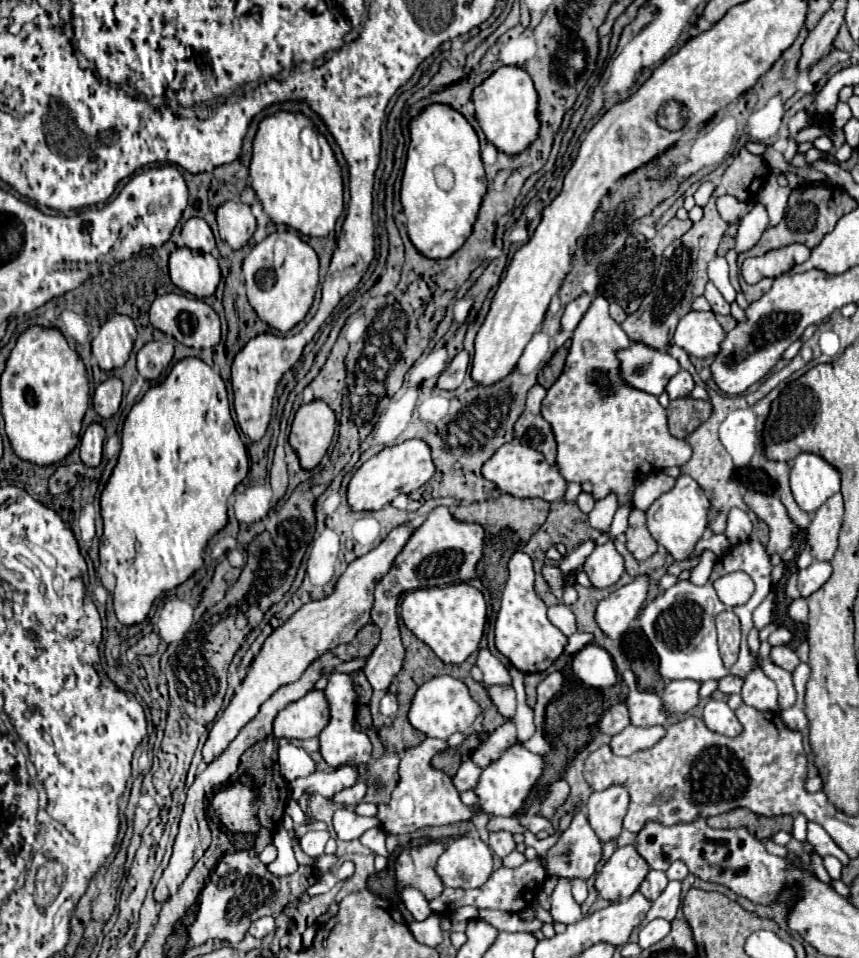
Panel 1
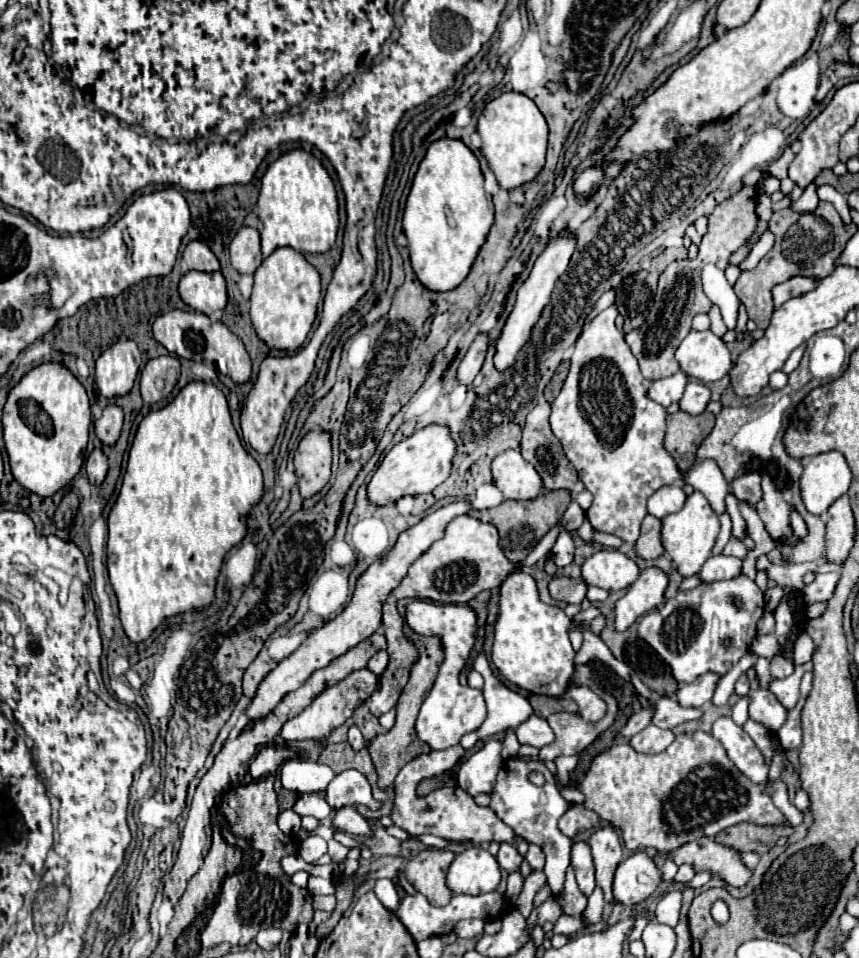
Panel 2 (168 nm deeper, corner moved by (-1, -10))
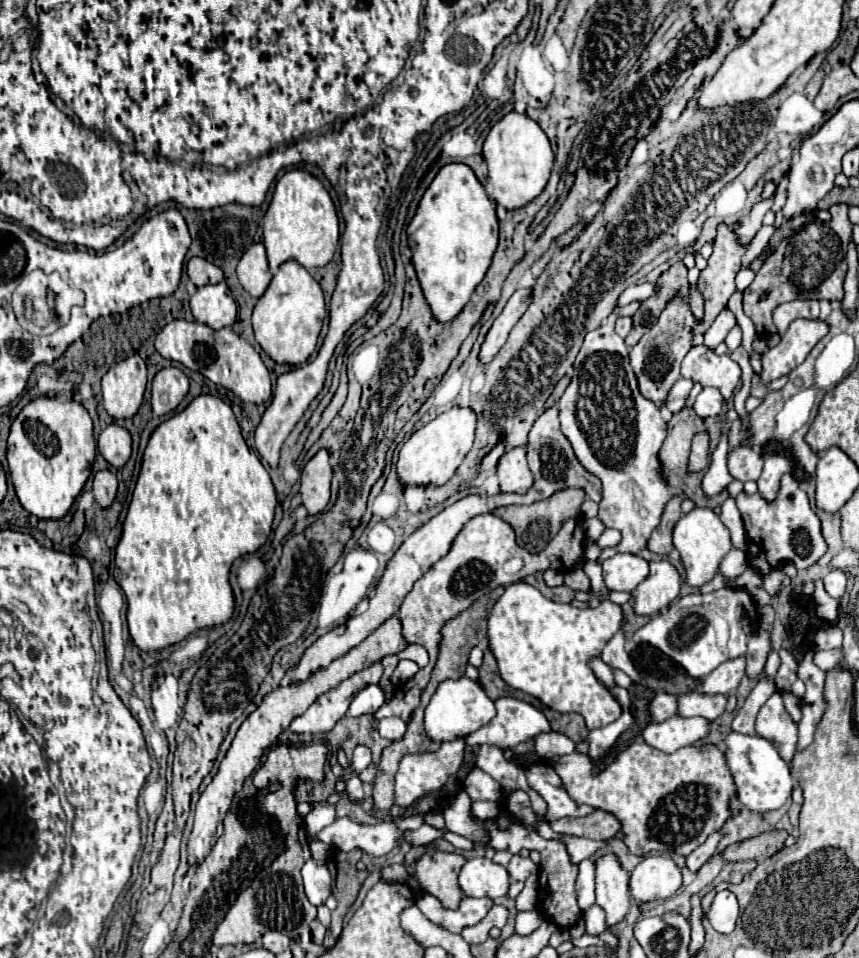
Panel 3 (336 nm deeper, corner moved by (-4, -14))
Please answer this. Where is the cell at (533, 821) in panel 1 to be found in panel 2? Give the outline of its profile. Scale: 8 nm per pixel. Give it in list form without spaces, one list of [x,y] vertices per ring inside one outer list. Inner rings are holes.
[[[518,757],[505,760],[501,769],[499,769],[499,773],[497,773],[497,781],[495,781],[493,791],[491,791],[491,805],[489,807],[521,839],[525,839],[527,843],[535,843],[535,845],[545,849],[545,855],[547,855],[547,861],[545,861],[547,883],[549,883],[553,895],[559,897],[561,891],[563,891],[563,885],[565,885],[565,873],[567,873],[567,867],[569,867],[569,853],[571,853],[573,839],[565,837],[557,827],[557,821],[569,809],[569,803],[561,797],[561,793],[557,789],[557,783],[553,783],[553,775],[545,767],[545,763],[541,763],[541,761],[523,761]],[[533,771],[541,771],[545,775],[545,785],[543,787],[537,787],[529,781],[529,775]]]

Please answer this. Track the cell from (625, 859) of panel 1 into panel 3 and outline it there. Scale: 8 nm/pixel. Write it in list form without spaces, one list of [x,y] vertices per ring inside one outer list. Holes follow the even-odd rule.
[[[662,855],[646,857],[630,875],[630,893],[636,901],[660,901],[674,895],[682,885],[680,867]]]

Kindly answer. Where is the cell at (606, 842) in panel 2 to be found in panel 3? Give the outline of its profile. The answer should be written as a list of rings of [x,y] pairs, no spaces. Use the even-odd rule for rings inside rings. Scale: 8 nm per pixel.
[[[616,855],[596,861],[596,905],[606,911],[606,925],[620,923],[630,911],[630,875],[620,867]]]

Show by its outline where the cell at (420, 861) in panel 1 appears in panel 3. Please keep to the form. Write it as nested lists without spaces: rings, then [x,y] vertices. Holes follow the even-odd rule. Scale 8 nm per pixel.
[[[428,849],[414,867],[414,875],[430,895],[438,897],[442,907],[456,909],[464,897],[458,885],[458,873],[466,859],[458,853]]]

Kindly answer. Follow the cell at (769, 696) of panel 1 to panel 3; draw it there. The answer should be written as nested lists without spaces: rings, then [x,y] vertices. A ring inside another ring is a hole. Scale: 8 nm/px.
[[[780,691],[772,693],[772,697],[760,709],[756,719],[756,735],[774,741],[782,759],[786,763],[792,761],[792,755],[796,753],[796,743],[798,743],[798,729],[792,717],[784,709]]]

